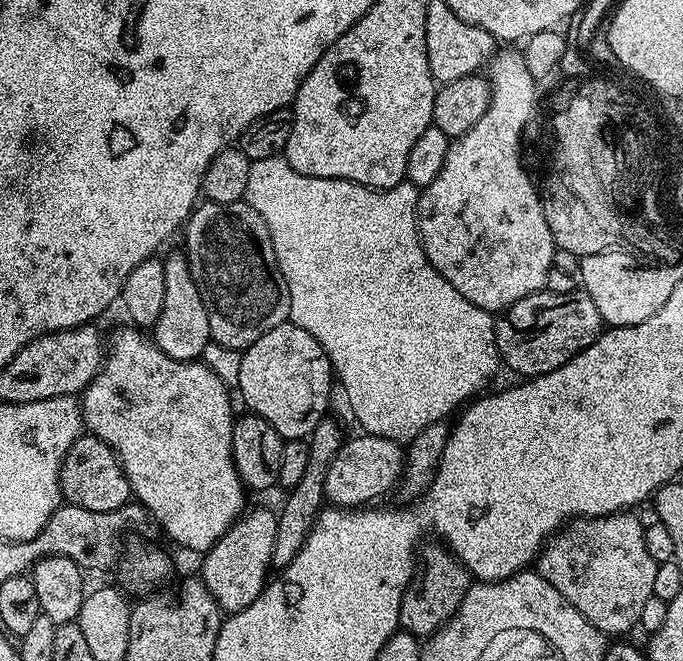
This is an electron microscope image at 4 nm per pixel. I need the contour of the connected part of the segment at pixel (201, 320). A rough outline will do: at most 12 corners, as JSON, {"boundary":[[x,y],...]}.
{"boundary":[[163,257],[166,300],[154,329],[162,354],[200,360],[210,318],[188,257]]}

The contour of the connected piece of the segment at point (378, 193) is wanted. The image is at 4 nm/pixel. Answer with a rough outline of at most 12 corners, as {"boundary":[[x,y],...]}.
{"boundary":[[252,161],[288,320],[367,435],[413,440],[501,371],[426,258],[420,189]]}

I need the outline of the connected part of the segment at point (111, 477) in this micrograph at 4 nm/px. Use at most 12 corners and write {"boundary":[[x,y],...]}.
{"boundary":[[82,434],[59,470],[61,497],[116,512],[133,499],[120,459]]}

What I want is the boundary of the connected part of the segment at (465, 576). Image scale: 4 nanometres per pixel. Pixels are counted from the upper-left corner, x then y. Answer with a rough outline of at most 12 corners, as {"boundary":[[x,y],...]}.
{"boundary":[[443,543],[423,545],[400,628],[433,636],[474,583]]}

